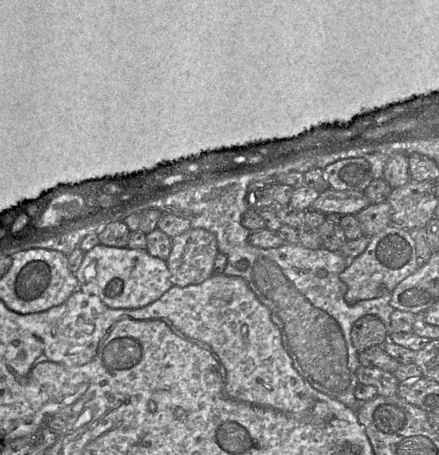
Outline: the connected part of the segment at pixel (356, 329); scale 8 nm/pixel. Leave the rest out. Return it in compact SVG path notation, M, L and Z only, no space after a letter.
M365 315L354 323L351 337L353 346L360 353L373 346L383 346L389 340L389 333L379 317Z

